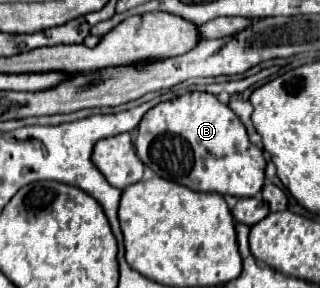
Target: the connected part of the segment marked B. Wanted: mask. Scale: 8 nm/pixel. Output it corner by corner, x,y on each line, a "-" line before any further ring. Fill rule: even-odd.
187,92
149,110
137,126
135,148
143,164
157,176
185,184
197,192
243,198
255,196
263,188
267,164
263,152
249,142
239,116
207,92

